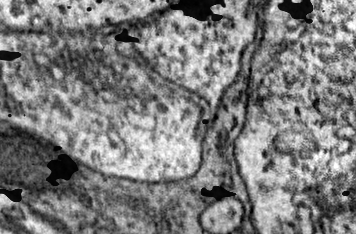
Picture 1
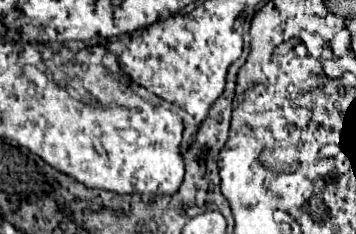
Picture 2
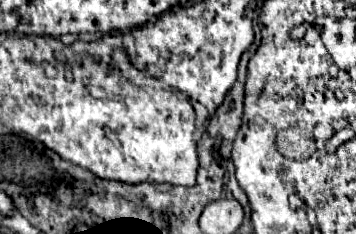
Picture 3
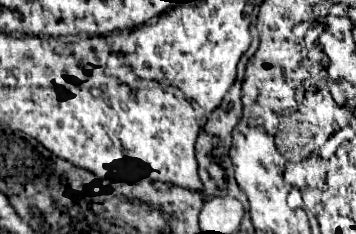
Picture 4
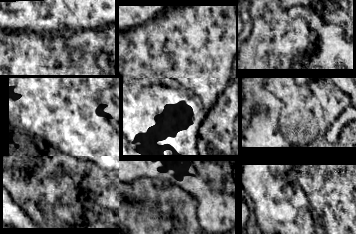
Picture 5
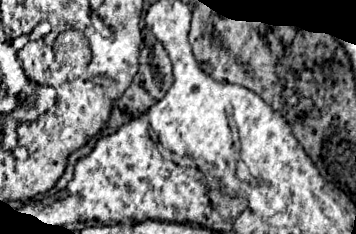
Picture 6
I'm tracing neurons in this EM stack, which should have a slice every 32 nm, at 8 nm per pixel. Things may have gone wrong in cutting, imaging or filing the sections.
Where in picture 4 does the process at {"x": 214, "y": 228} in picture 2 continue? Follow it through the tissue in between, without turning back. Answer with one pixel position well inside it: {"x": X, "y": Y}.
{"x": 221, "y": 218}

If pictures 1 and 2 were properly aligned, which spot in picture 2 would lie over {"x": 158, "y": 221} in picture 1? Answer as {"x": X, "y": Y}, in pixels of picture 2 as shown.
{"x": 140, "y": 233}

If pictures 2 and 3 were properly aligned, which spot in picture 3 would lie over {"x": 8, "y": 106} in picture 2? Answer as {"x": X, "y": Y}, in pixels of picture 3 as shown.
{"x": 22, "y": 100}

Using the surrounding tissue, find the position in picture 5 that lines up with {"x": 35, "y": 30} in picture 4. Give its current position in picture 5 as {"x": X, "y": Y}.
{"x": 28, "y": 26}

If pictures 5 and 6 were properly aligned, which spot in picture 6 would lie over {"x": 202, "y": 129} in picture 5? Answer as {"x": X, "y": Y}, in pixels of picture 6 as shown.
{"x": 156, "y": 95}

